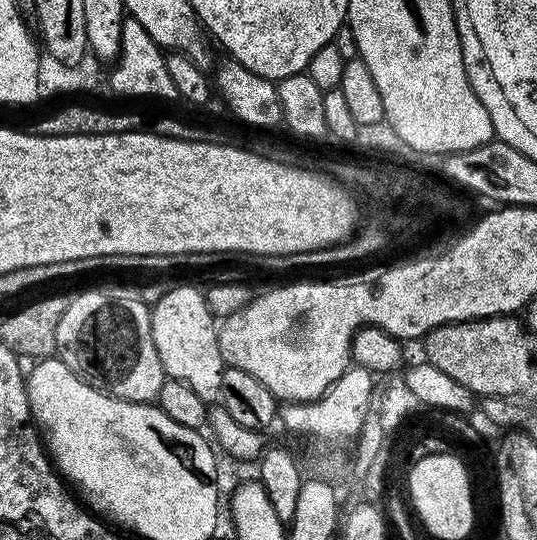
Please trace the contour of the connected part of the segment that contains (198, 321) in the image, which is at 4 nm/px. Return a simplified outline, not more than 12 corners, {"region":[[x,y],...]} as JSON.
{"region":[[192,283],[152,301],[166,377],[220,401],[219,320]]}

